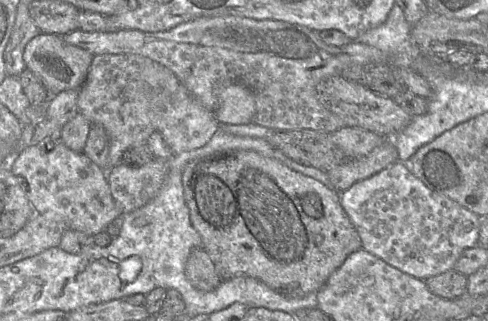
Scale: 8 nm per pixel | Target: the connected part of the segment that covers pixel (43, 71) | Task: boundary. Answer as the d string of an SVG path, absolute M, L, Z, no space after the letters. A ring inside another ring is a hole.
M40 33L32 38L23 52L23 60L42 82L50 95L65 90L79 90L89 71L94 55L90 52L69 45L64 38L57 34Z

